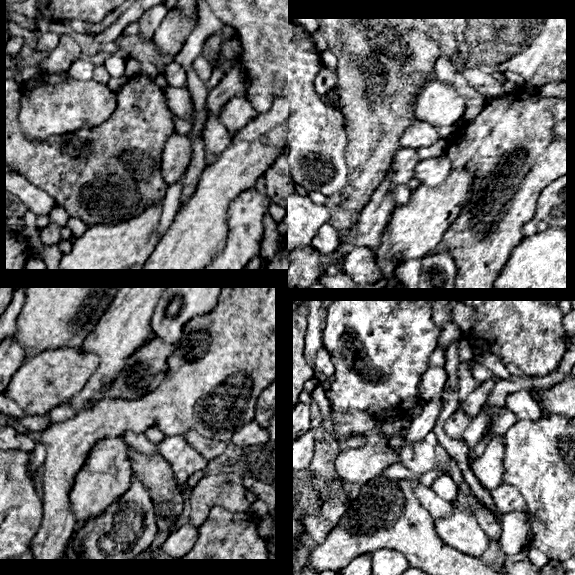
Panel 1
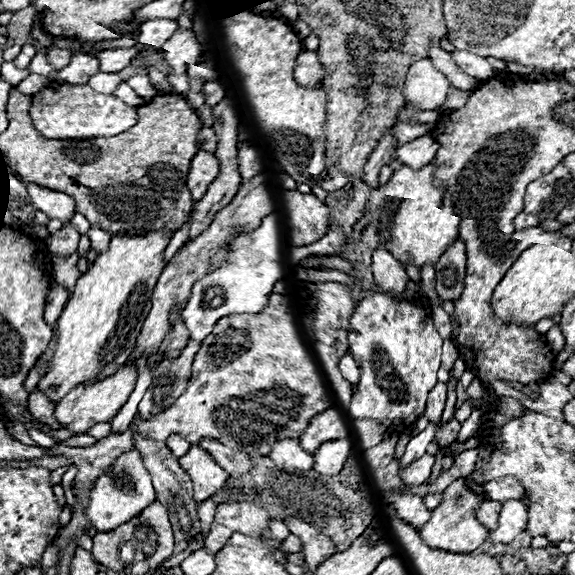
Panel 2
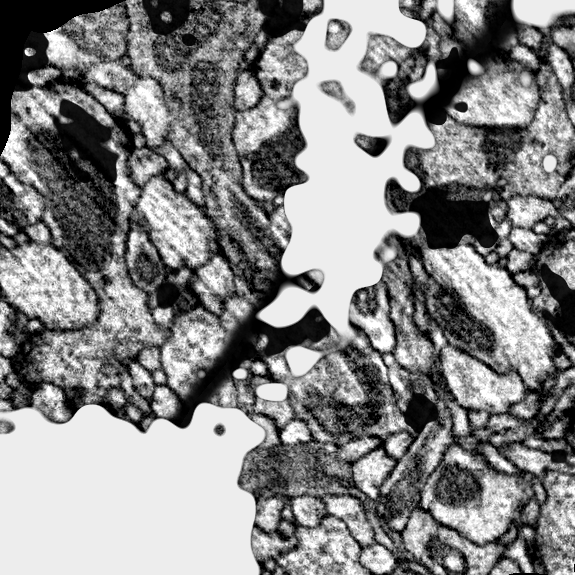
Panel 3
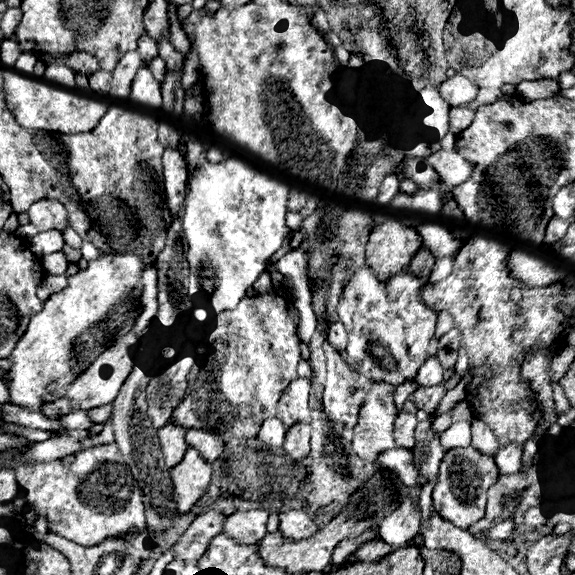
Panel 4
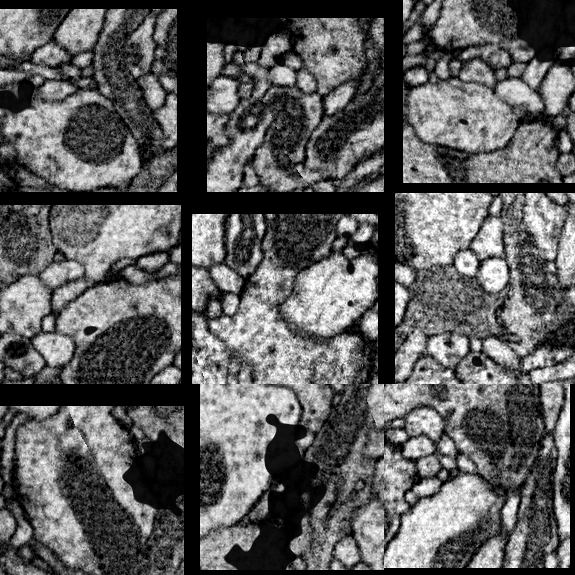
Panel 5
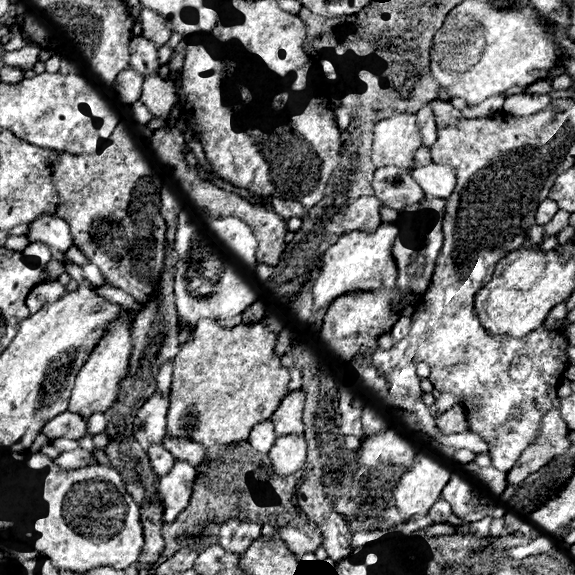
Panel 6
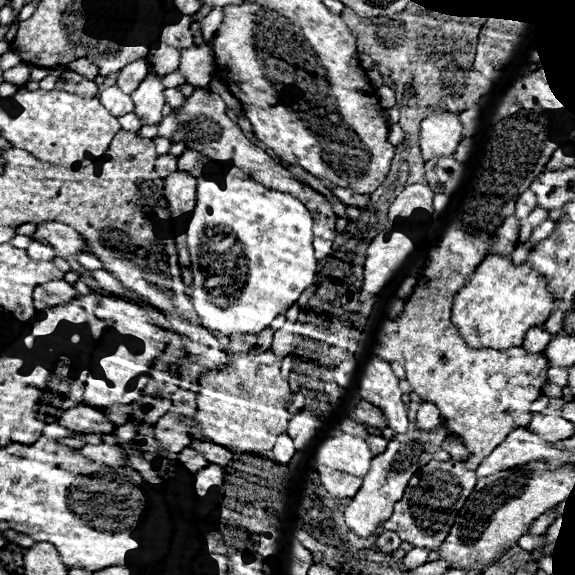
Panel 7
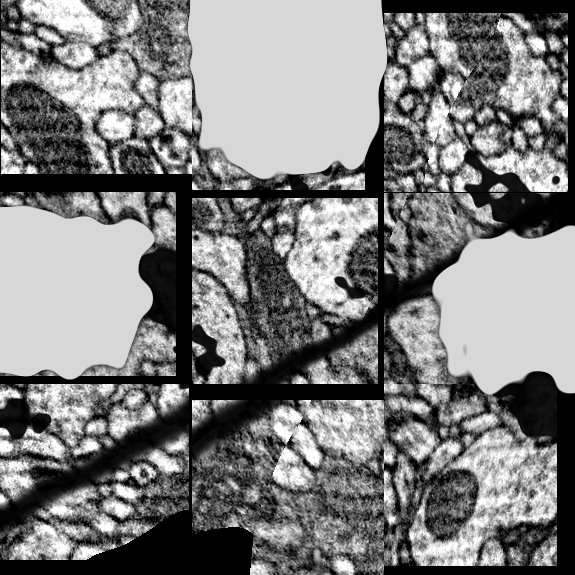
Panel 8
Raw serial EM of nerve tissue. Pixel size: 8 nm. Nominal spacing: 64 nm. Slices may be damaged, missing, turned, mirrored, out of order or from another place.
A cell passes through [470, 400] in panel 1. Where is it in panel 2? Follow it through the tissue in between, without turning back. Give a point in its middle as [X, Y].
[465, 412]

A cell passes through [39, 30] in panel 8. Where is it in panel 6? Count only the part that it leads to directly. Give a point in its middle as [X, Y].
[494, 105]

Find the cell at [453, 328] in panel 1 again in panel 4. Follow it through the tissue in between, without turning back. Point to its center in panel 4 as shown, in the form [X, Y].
[445, 324]

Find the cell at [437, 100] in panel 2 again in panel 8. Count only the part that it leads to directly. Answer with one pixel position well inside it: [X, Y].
[178, 100]

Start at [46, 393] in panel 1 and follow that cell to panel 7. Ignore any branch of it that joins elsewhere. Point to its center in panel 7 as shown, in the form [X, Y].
[121, 364]

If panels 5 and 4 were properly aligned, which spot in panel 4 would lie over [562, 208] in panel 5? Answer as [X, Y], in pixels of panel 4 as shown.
[359, 377]

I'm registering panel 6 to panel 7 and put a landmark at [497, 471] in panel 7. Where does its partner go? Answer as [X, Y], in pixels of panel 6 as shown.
[532, 471]

